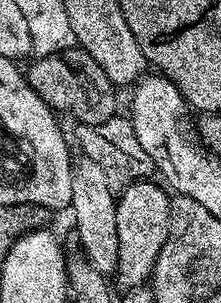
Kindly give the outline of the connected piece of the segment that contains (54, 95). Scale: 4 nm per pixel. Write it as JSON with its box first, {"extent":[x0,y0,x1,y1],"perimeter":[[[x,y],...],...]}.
{"extent":[26,47,117,125],"perimeter":[[[71,47],[33,59],[33,64],[26,68],[28,84],[57,113],[69,112],[73,121],[82,124],[107,125],[107,120],[116,112],[117,85],[106,78],[106,70],[102,70],[84,48]]]}

